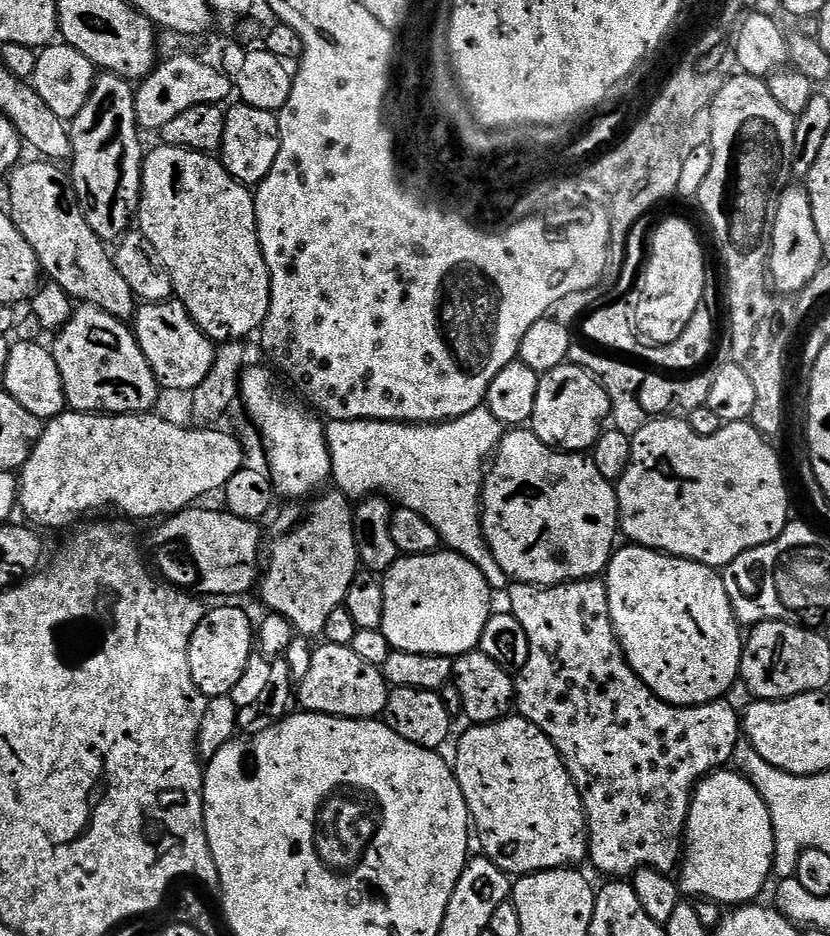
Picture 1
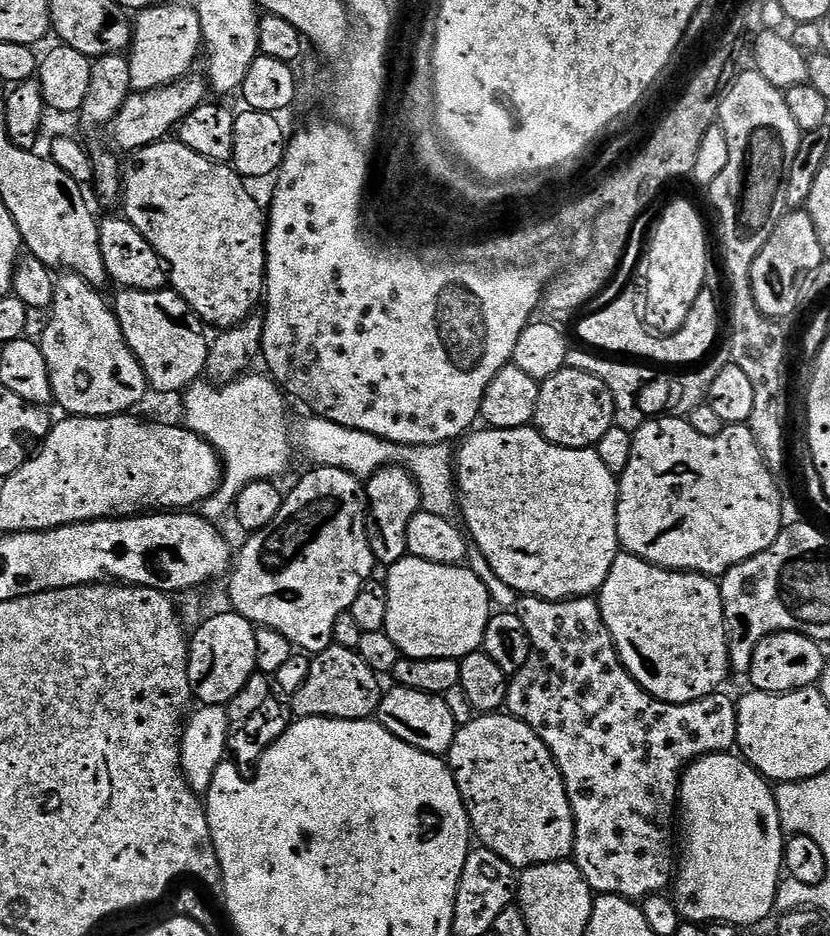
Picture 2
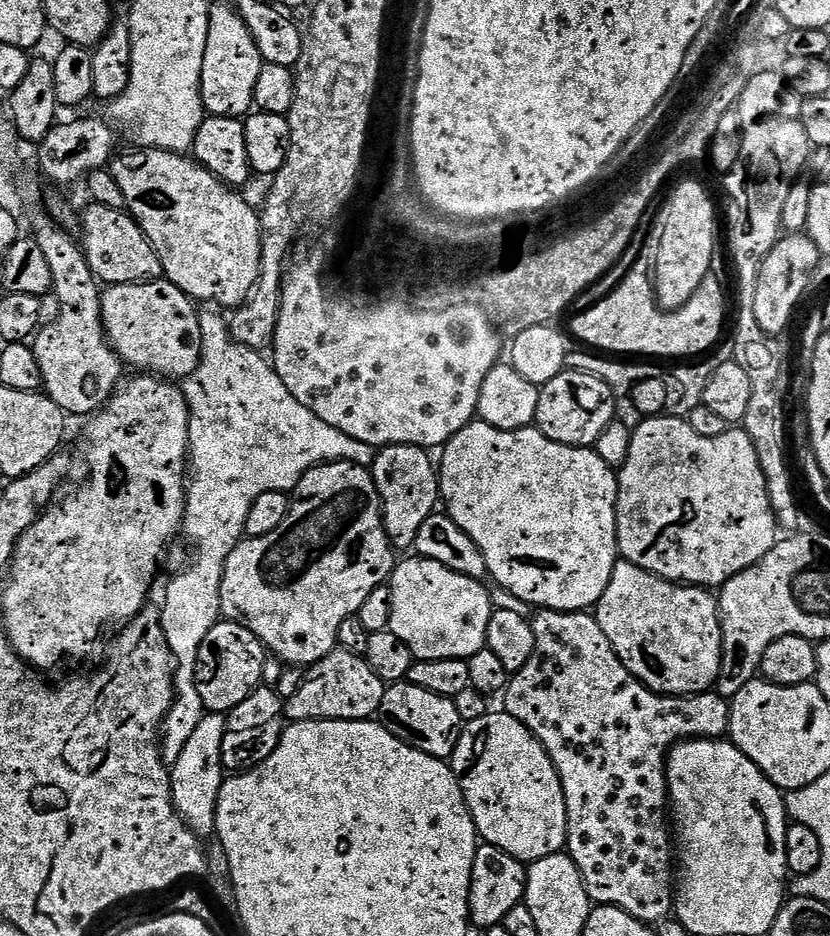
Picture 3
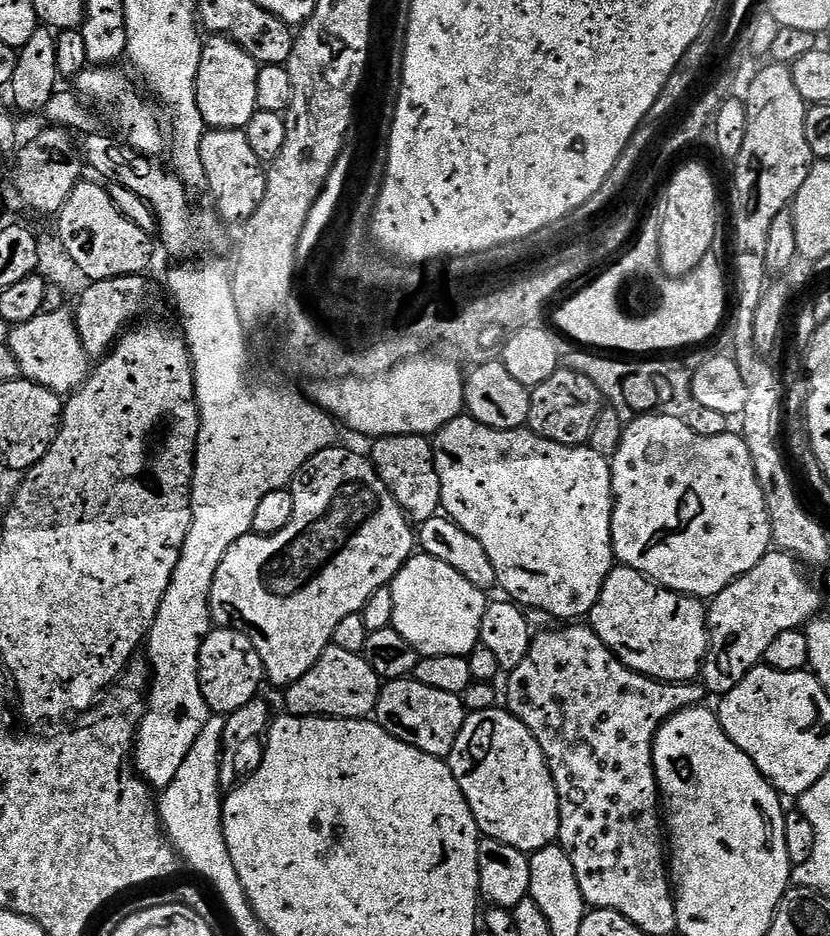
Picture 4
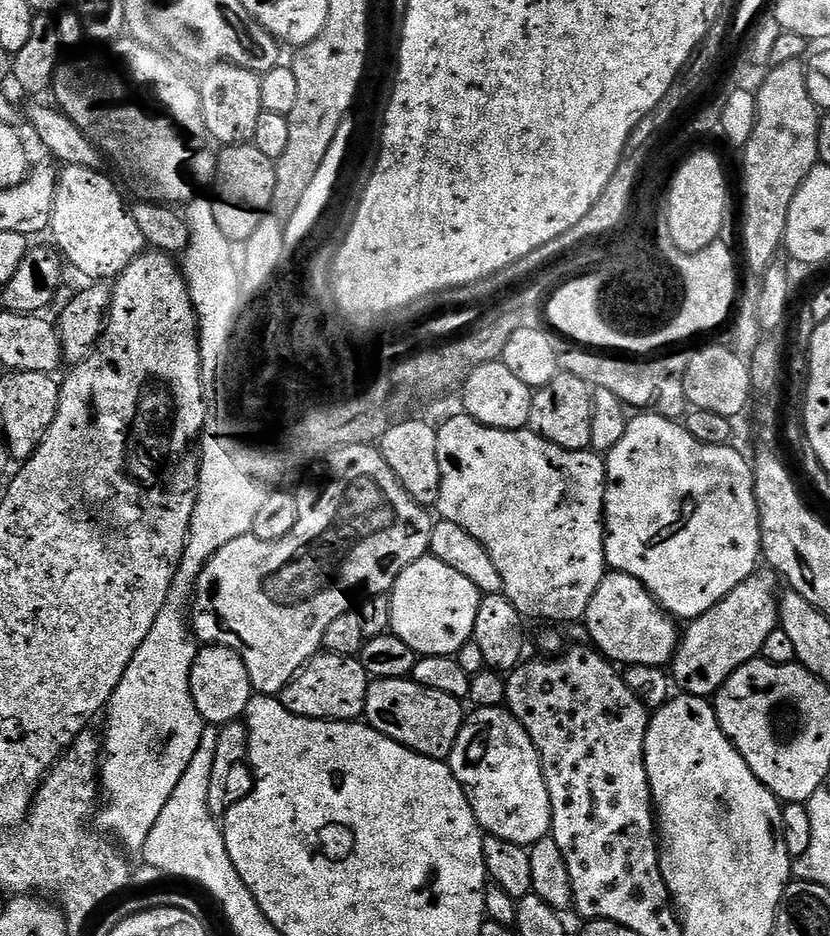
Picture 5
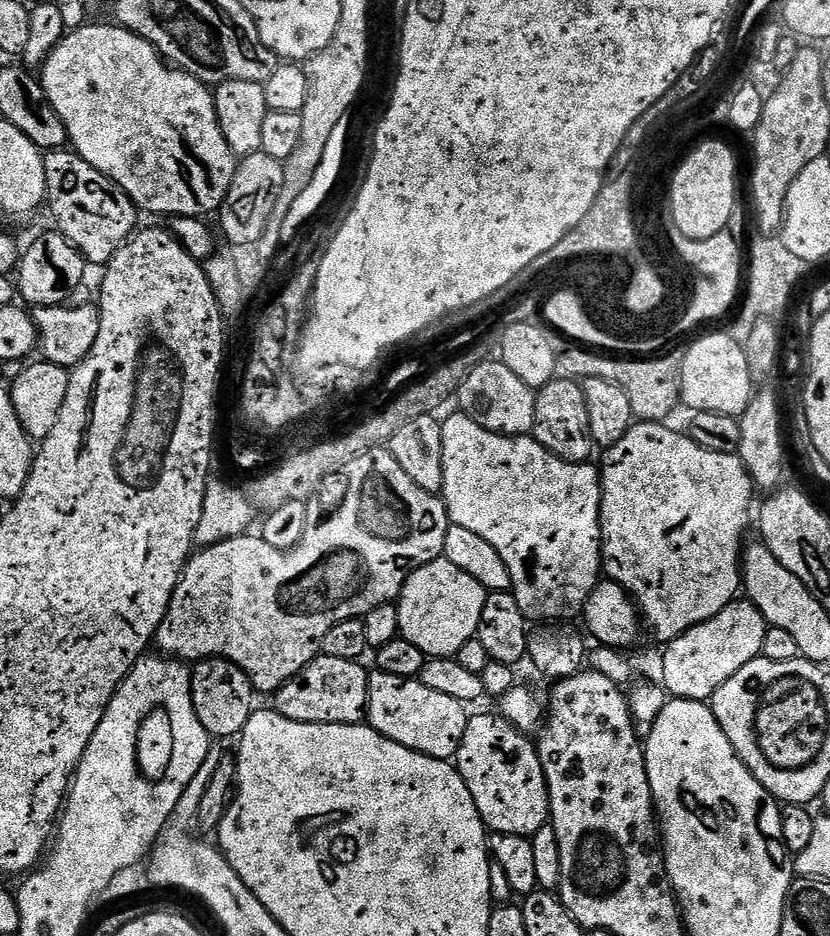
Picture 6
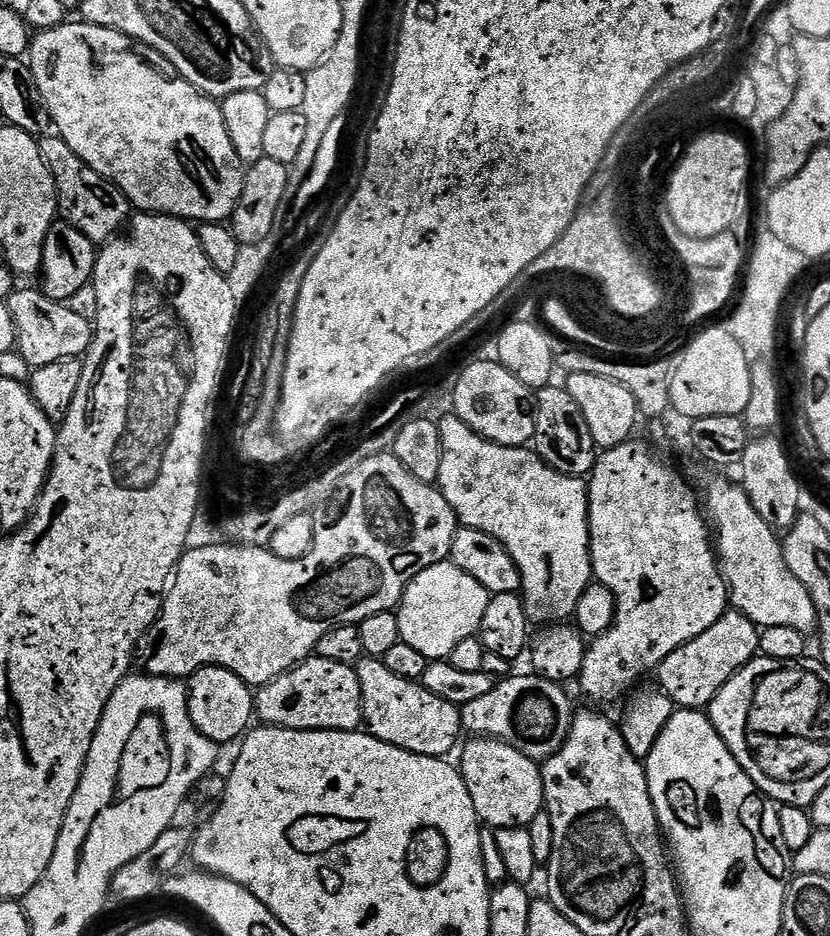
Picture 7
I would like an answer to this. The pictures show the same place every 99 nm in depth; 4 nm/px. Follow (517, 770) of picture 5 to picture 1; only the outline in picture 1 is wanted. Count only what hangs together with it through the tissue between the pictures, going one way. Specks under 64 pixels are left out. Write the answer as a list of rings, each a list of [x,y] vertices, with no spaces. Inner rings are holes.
[[[519,714],[469,729],[456,744],[454,771],[458,786],[466,798],[475,839],[477,836],[484,847],[481,848],[483,855],[512,878],[585,863],[588,860],[588,823],[584,817],[582,798],[550,738],[546,738],[538,726]]]

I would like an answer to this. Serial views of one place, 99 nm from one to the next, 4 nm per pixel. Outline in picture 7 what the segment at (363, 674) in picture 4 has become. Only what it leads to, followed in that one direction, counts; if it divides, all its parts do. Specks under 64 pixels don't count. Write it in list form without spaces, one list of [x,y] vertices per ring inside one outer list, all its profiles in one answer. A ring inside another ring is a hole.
[[[313,655],[288,672],[263,685],[254,696],[254,712],[265,725],[294,730],[330,730],[354,732],[364,718],[362,690],[358,674],[351,664],[330,662]]]

